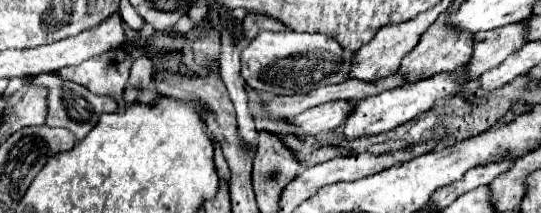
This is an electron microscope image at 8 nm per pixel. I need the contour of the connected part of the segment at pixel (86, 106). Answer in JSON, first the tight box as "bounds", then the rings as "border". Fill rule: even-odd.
{"bounds":[30,74,116,142],"border":[[[40,74],[30,84],[46,86],[48,92],[50,92],[50,98],[48,98],[48,120],[46,120],[46,124],[52,126],[52,128],[58,126],[58,128],[70,130],[74,134],[76,142],[80,142],[80,140],[84,140],[88,136],[88,132],[98,124],[100,114],[104,114],[104,112],[116,112],[116,100],[114,98],[110,98],[110,96],[96,96],[96,94],[88,92],[86,88],[80,88],[74,82],[60,80],[56,74]]]}

